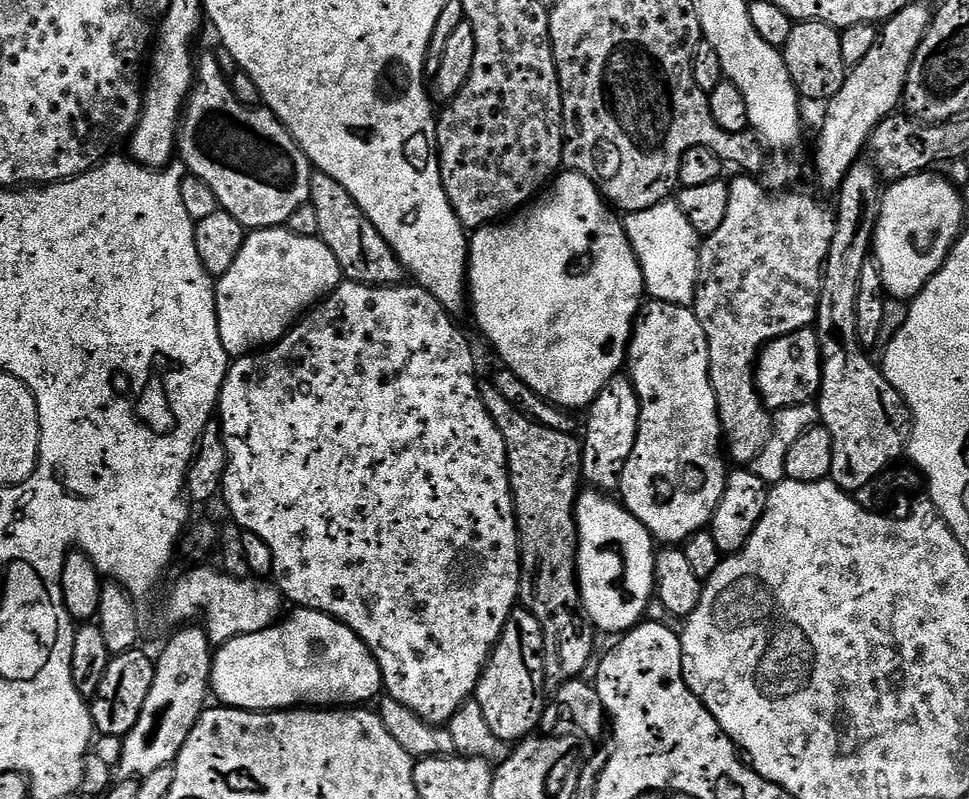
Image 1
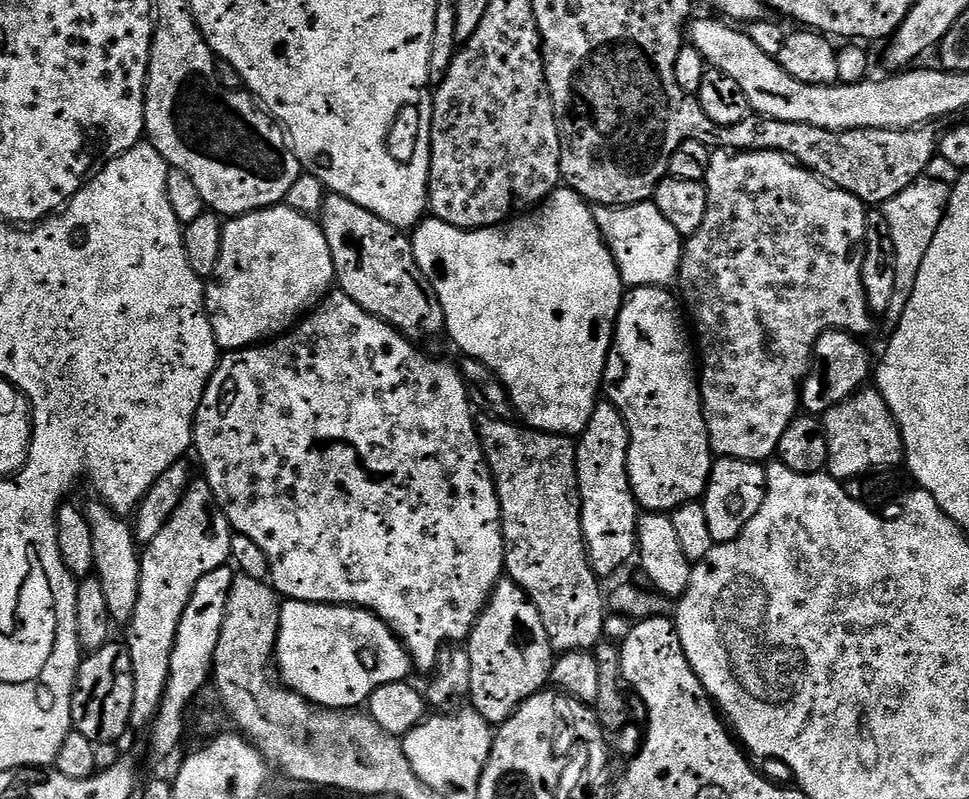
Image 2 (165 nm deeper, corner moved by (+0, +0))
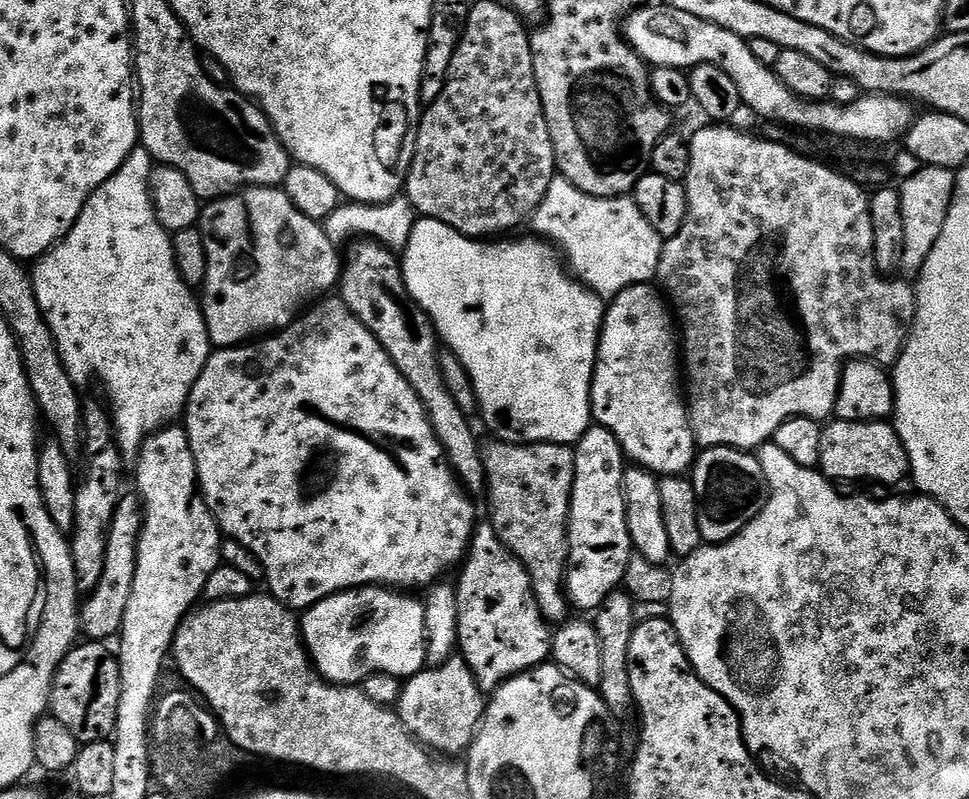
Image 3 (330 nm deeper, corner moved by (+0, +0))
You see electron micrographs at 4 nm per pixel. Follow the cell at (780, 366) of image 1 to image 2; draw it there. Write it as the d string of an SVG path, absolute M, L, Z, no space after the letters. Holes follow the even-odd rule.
M837 330L824 332L816 343L816 355L812 357L812 367L808 370L800 386L802 408L808 414L823 414L838 406L843 400L849 400L869 383L873 371L873 361L868 361L868 352L861 341L851 332Z

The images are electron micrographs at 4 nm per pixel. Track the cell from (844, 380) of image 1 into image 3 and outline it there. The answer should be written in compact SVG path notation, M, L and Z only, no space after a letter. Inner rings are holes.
M833 419L823 425L822 458L819 471L829 480L877 480L880 484L896 484L909 475L908 455L900 436L891 423L871 420L850 422Z

